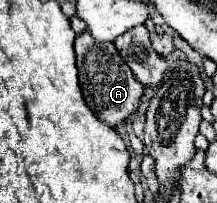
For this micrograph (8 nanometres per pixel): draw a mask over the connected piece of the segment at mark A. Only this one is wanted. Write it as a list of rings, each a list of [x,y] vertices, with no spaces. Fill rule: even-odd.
[[[83,31],[75,39],[75,53],[77,53],[77,69],[79,69],[79,85],[85,97],[85,103],[91,111],[109,127],[117,127],[129,115],[133,115],[143,97],[143,85],[133,77],[131,69],[119,55],[113,43],[99,43],[91,37],[91,33]]]

